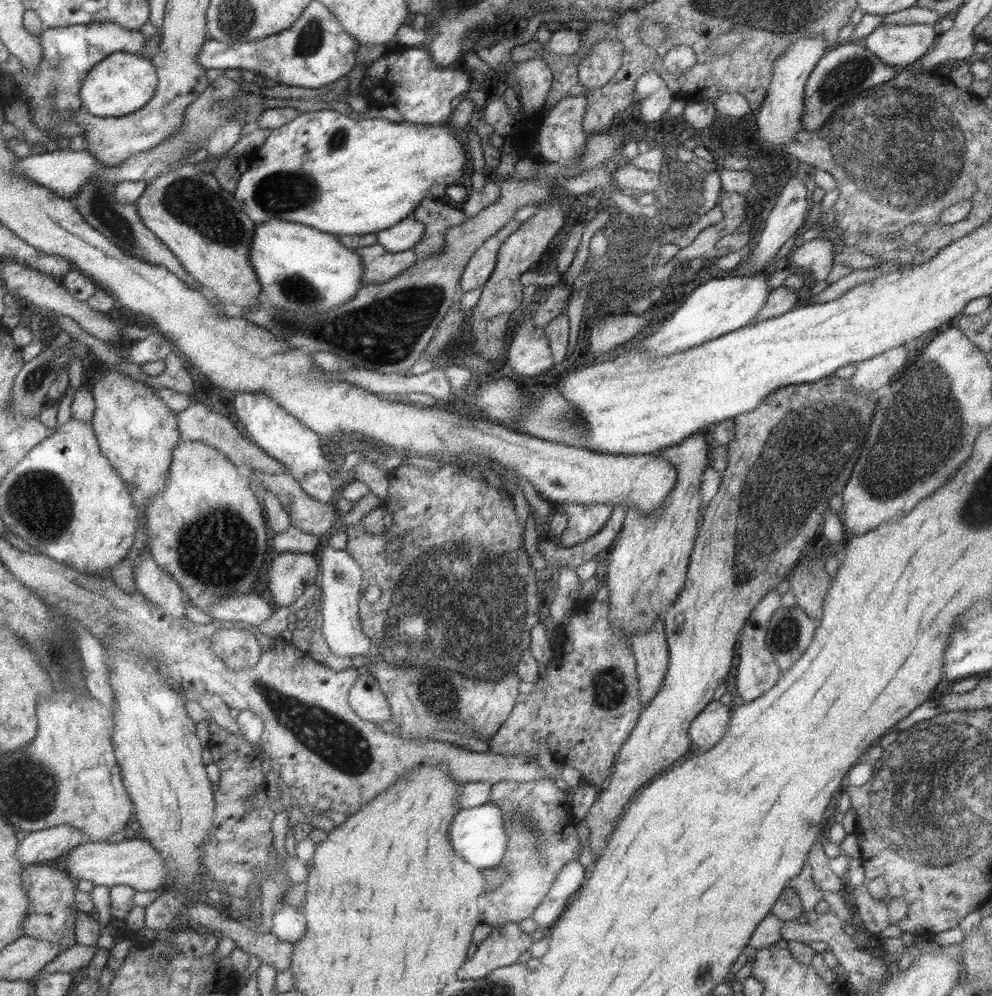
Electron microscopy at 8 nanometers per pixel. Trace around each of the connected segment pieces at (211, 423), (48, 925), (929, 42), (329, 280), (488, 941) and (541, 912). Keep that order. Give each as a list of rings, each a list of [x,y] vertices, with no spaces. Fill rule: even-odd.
[[[191,402],[187,406],[174,408],[177,417],[178,433],[181,440],[200,440],[220,450],[235,465],[244,464],[250,470],[262,472],[263,474],[281,474],[286,468],[275,457],[269,456],[264,450],[251,442],[249,438],[243,438],[227,417],[210,412],[201,403]]]
[[[37,863],[22,870],[22,885],[28,896],[26,919],[22,922],[23,935],[57,943],[62,950],[75,944],[73,920],[77,914],[74,903],[76,880],[64,870]]]
[[[882,24],[860,43],[889,66],[915,64],[935,44],[938,33],[925,24]]]
[[[277,219],[255,224],[248,248],[248,259],[263,296],[274,307],[288,311],[320,313],[351,300],[363,285],[359,280],[362,266],[355,251],[345,248],[336,235],[315,230],[304,224]]]
[[[505,921],[490,928],[473,956],[457,971],[458,980],[477,980],[494,968],[517,963],[517,958],[531,946],[532,938],[516,922]]]
[[[578,859],[567,861],[531,917],[538,928],[548,931],[564,912],[566,905],[586,880],[585,870]]]

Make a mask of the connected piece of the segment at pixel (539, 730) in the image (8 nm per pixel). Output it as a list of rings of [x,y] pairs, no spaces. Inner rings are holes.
[[[579,598],[573,603],[572,611],[565,624],[555,628],[555,640],[551,643],[552,657],[545,665],[542,691],[531,690],[527,700],[543,702],[535,716],[511,714],[491,736],[488,750],[505,756],[537,756],[537,747],[542,740],[547,744],[550,756],[569,764],[581,774],[581,781],[602,787],[612,774],[612,766],[620,746],[627,740],[631,729],[644,707],[639,698],[636,662],[629,645],[615,638],[610,621],[610,604],[607,600],[590,601]]]

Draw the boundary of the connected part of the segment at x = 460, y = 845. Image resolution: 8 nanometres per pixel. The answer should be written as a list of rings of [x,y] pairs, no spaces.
[[[491,801],[476,807],[461,808],[455,813],[448,833],[456,855],[475,868],[494,868],[506,851],[507,835],[503,828],[502,814],[499,806]]]

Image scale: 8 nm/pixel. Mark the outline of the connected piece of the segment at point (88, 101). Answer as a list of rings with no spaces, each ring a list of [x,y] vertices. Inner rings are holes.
[[[115,52],[90,68],[79,94],[82,107],[93,116],[120,117],[145,106],[157,87],[156,68],[141,56]]]

